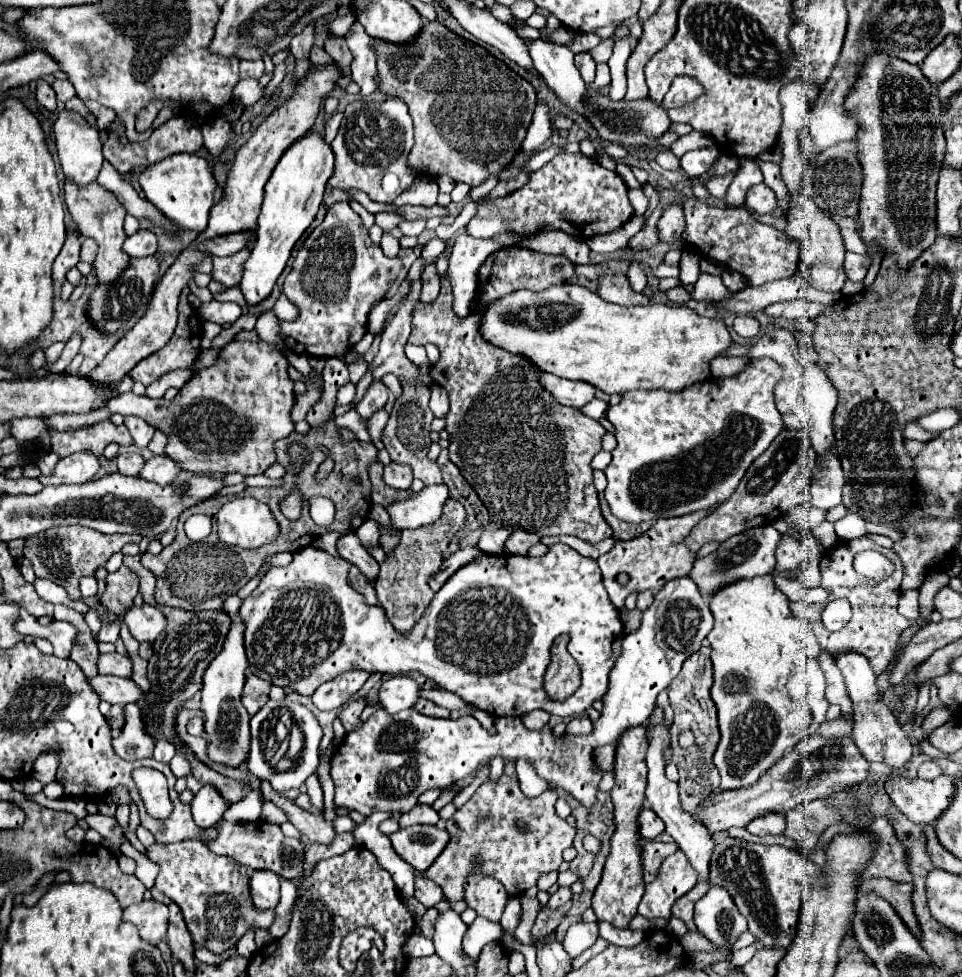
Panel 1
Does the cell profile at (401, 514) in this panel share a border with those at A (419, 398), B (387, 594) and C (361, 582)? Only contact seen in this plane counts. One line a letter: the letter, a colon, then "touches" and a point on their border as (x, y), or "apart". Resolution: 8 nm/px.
A: touches (434, 484)
B: touches (428, 523)
C: apart

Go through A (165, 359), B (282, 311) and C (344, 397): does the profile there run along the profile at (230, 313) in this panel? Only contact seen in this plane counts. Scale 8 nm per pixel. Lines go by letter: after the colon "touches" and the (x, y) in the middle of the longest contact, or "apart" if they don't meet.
A: touches (198, 315)
B: apart
C: apart

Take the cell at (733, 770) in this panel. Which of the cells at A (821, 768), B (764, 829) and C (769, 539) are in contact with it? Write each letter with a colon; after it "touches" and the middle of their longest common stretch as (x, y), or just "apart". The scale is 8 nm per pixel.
A: touches (765, 771)
B: apart
C: touches (737, 581)

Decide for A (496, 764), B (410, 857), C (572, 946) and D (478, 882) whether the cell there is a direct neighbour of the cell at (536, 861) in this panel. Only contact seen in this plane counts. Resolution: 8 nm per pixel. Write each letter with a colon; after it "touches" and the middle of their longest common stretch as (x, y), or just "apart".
A: touches (497, 779)
B: touches (441, 851)
C: apart
D: touches (483, 874)

